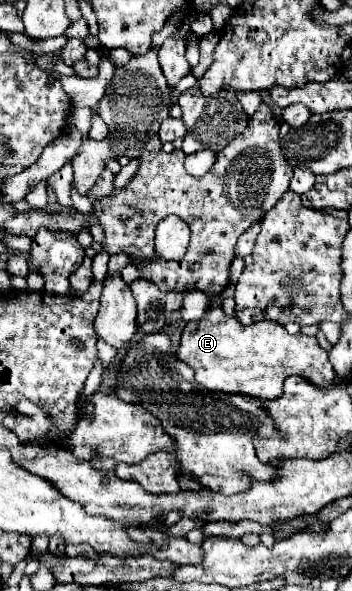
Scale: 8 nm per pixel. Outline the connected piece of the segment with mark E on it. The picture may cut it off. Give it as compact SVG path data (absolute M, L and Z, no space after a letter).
M219 296L211 298L211 306L201 320L193 320L185 326L177 358L195 370L195 380L201 386L259 400L281 396L283 382L289 374L297 374L317 388L329 388L335 382L335 372L327 360L327 352L319 346L315 336L291 336L283 324L271 320L241 326L235 316L223 312Z

